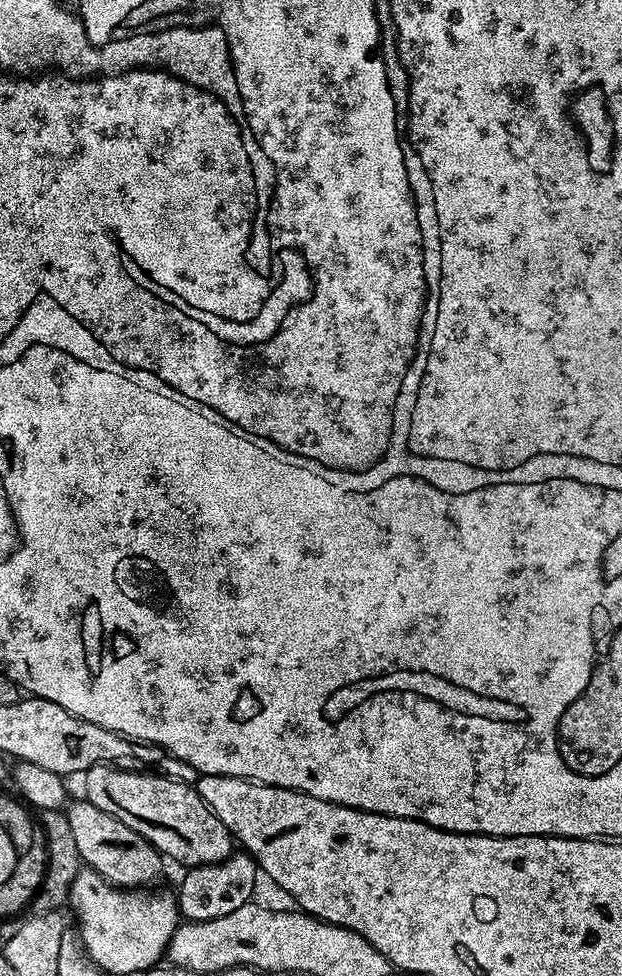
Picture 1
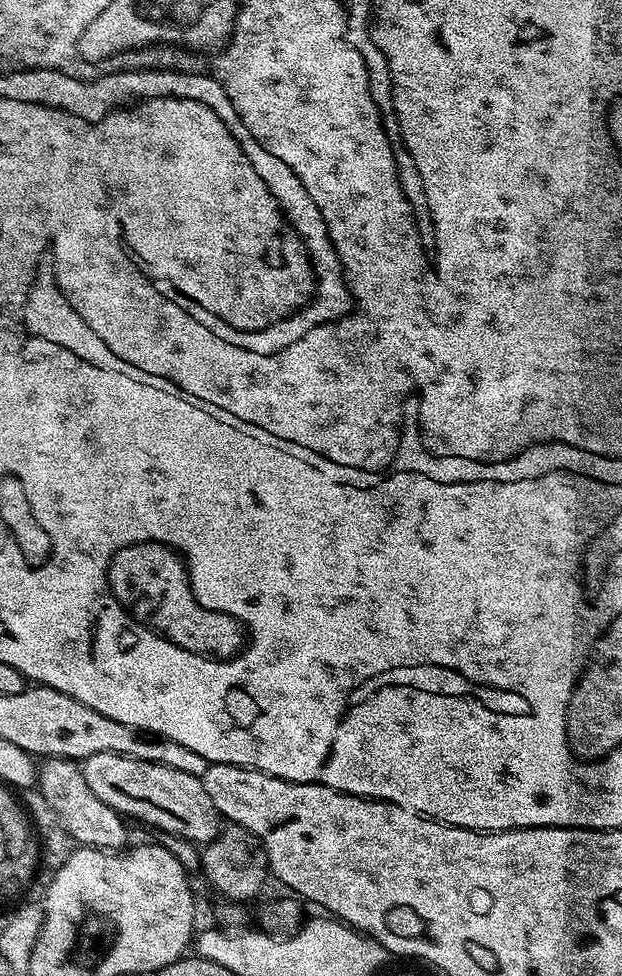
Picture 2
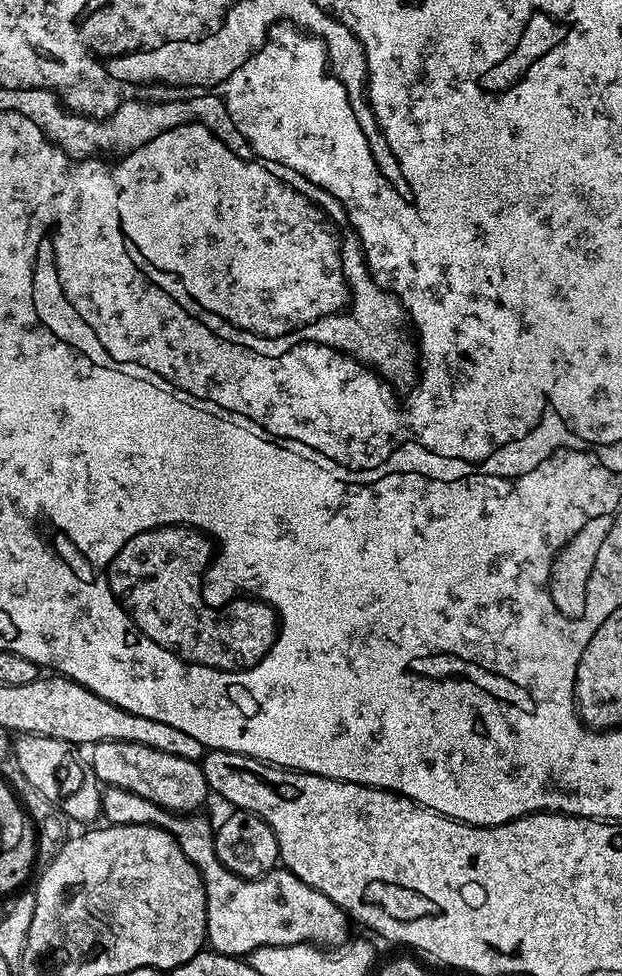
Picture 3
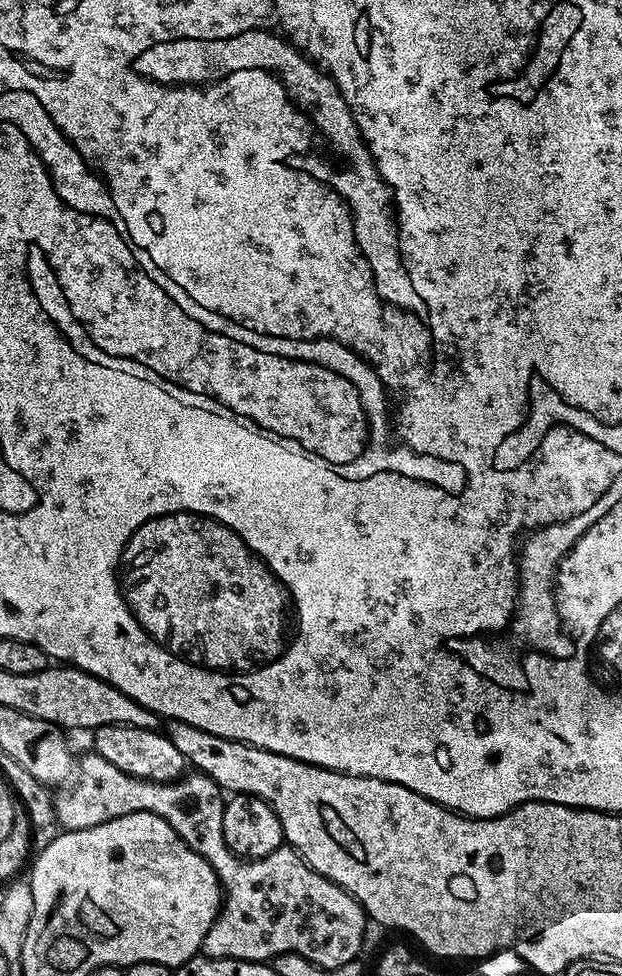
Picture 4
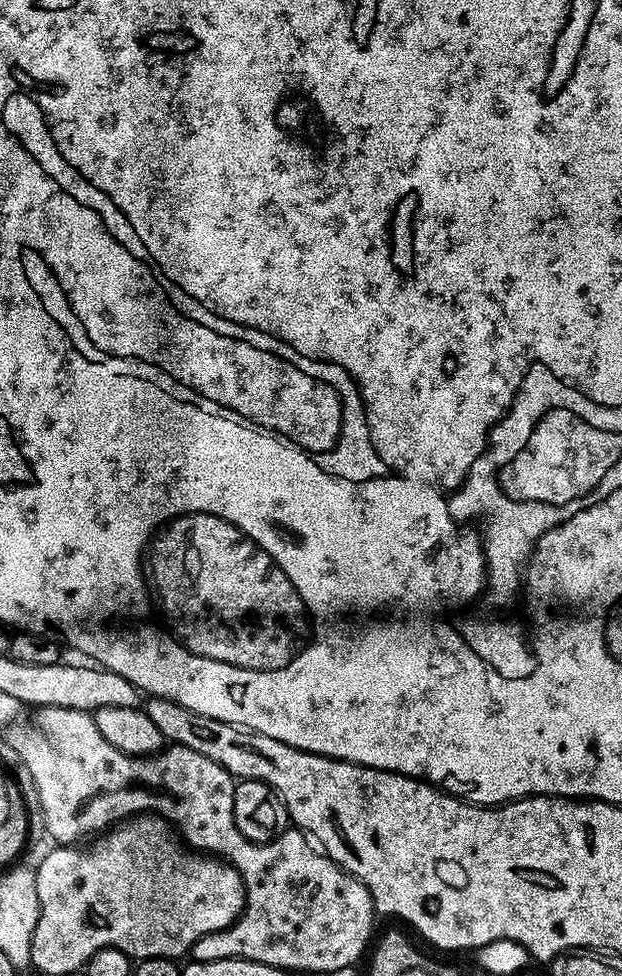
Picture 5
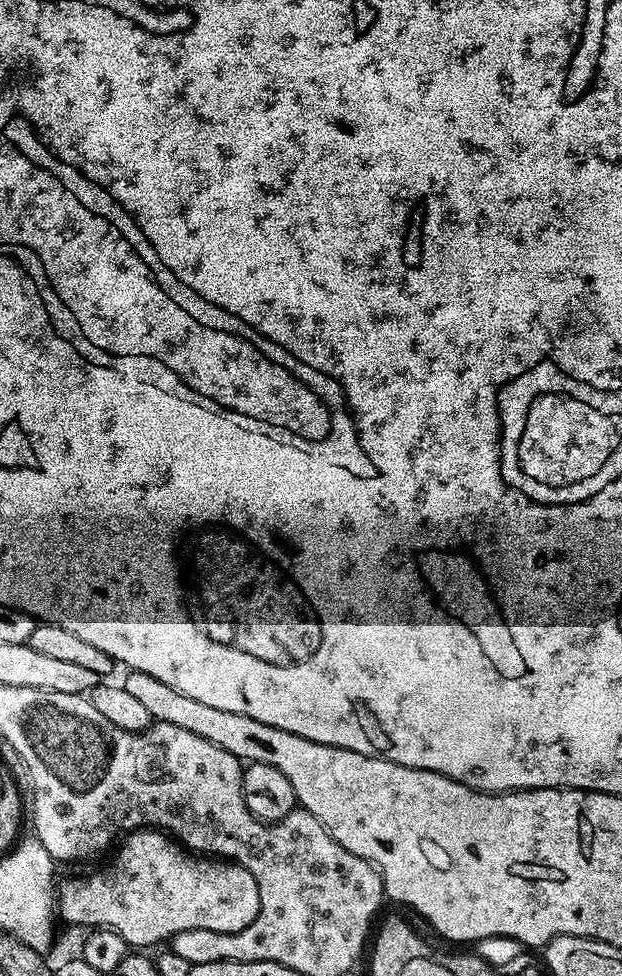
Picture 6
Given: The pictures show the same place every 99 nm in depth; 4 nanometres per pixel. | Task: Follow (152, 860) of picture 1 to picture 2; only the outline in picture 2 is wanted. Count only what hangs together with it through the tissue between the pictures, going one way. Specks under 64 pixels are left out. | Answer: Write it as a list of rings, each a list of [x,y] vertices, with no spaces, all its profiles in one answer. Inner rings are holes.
[[[60,756],[45,759],[38,768],[38,791],[44,795],[46,802],[50,802],[50,806],[54,806],[62,826],[66,826],[77,845],[120,850],[129,843],[125,817],[106,806],[106,802],[102,802],[92,793],[90,786],[86,786],[83,767],[77,761],[63,760]]]

